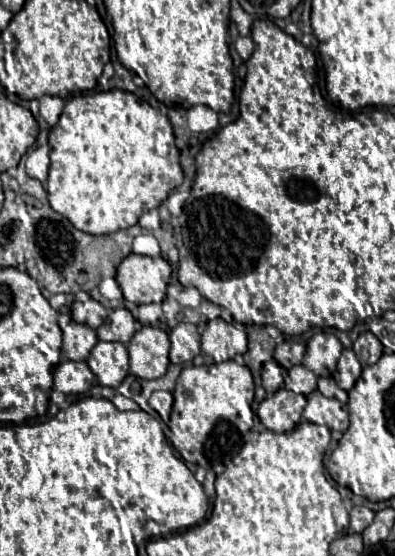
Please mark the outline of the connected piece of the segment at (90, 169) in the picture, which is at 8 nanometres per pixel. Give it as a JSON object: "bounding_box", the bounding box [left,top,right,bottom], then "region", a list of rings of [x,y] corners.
{"bounding_box":[46,89,184,235],"region":[[[122,89],[83,93],[68,99],[60,121],[50,131],[49,147],[50,175],[46,191],[50,205],[56,213],[68,217],[76,229],[92,235],[106,235],[136,225],[140,215],[156,209],[184,177],[180,151],[174,145],[174,133],[168,117],[150,107],[144,99],[138,99]]]}

